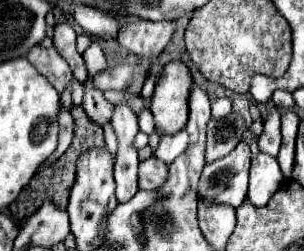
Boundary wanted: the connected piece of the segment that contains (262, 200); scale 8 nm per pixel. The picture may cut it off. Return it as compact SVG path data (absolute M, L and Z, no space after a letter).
M260 153L258 157L252 159L248 199L256 207L264 207L270 201L270 197L278 191L282 181L284 181L284 177L280 173L278 161L274 157L270 157L270 155Z

